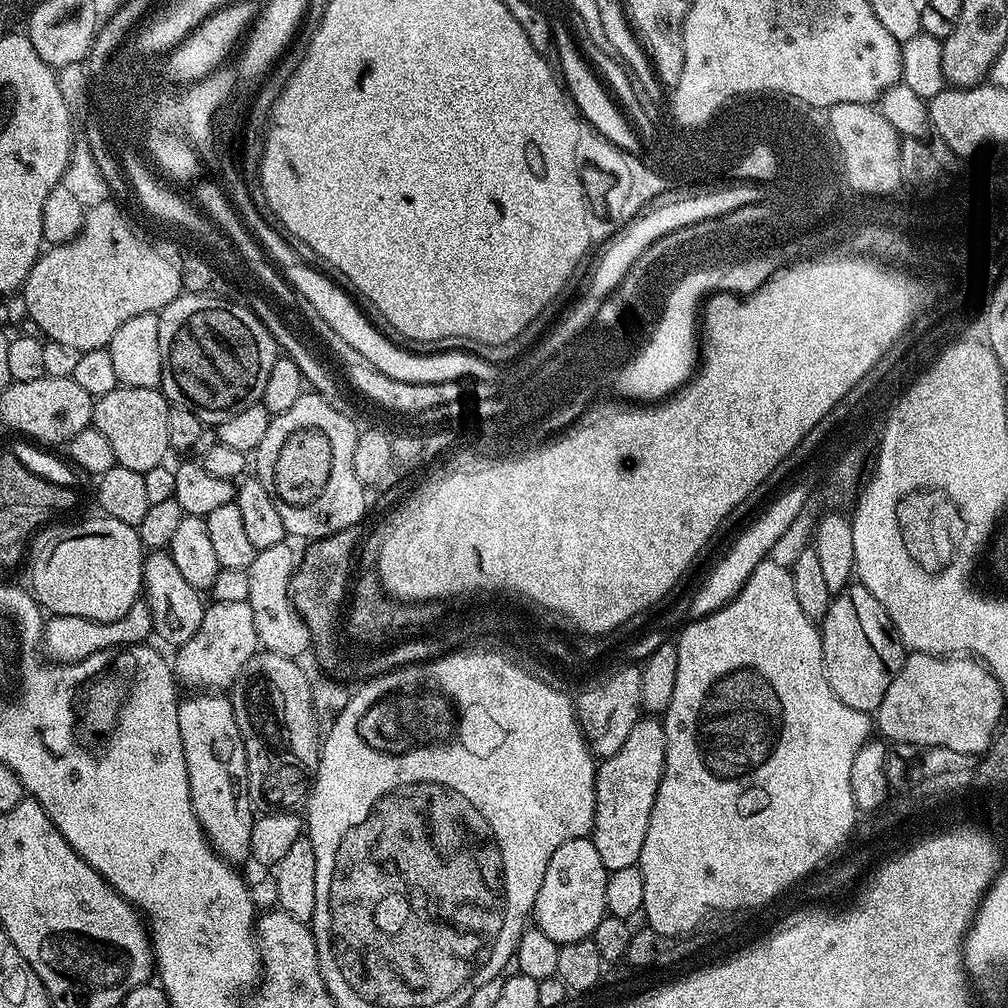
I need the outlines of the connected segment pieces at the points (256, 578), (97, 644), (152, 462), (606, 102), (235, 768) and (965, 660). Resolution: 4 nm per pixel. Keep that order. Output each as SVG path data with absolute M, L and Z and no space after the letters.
M291 543L266 546L257 551L254 562L247 568L250 594L247 601L254 614L254 630L259 647L265 652L300 658L310 648L307 626L292 604L291 578L298 565L297 553L292 553Z
M144 602L130 606L130 610L126 614L122 614L122 618L110 622L58 615L53 615L51 619L44 625L42 648L53 661L61 664L74 664L78 660L85 660L99 652L107 652L125 646L140 646L147 641L144 640L147 636L153 635L152 612Z
M117 386L110 394L99 397L92 406L92 424L110 441L117 465L126 470L145 472L165 463L169 455L166 422L169 402L159 387L129 388Z
M558 23L553 25L553 36L556 49L559 50L559 71L573 105L577 108L579 115L592 127L594 132L609 142L614 148L622 148L625 153L639 153L641 151L641 140L635 129L631 126L629 119L615 102L611 93L605 88L601 79L589 66L585 57L579 54L567 28Z
M204 690L192 694L189 700L181 699L178 710L178 730L182 734L182 750L186 758L186 770L190 782L190 798L192 809L198 818L200 828L208 838L208 843L223 856L229 864L240 866L250 856L250 834L252 833L253 797L248 794L248 769L246 750L242 742L242 734L238 730L236 715L232 709L232 701L227 695L217 694L212 690Z
M917 652L905 659L890 690L886 690L886 698L882 698L878 709L878 728L879 731L881 728L885 732L883 735L892 742L915 744L928 750L949 748L954 751L984 754L1001 727L1000 715L1004 712L1004 704L1006 697L1000 689L1000 681L996 679L991 668L979 659L968 654Z

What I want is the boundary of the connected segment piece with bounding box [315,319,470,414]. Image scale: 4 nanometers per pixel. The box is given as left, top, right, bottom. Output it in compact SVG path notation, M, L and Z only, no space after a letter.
M317 319L315 323L317 334L328 343L329 350L340 359L340 364L348 371L353 386L366 399L373 400L374 403L381 404L384 408L393 408L396 412L415 414L451 400L463 401L465 399L464 395L469 395L470 384L467 379L444 381L437 384L407 384L406 382L395 381L394 378L379 372L369 360L362 358L362 354L358 354L358 350L354 350L354 346L350 346L346 342L346 338L342 338L342 334L338 334L333 330L325 320Z

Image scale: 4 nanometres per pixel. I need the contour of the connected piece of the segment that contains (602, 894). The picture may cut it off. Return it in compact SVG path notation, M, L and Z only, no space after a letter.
M591 839L567 840L558 846L546 866L538 898L530 913L535 927L540 928L542 934L554 938L554 942L559 945L589 939L606 915L608 874Z

